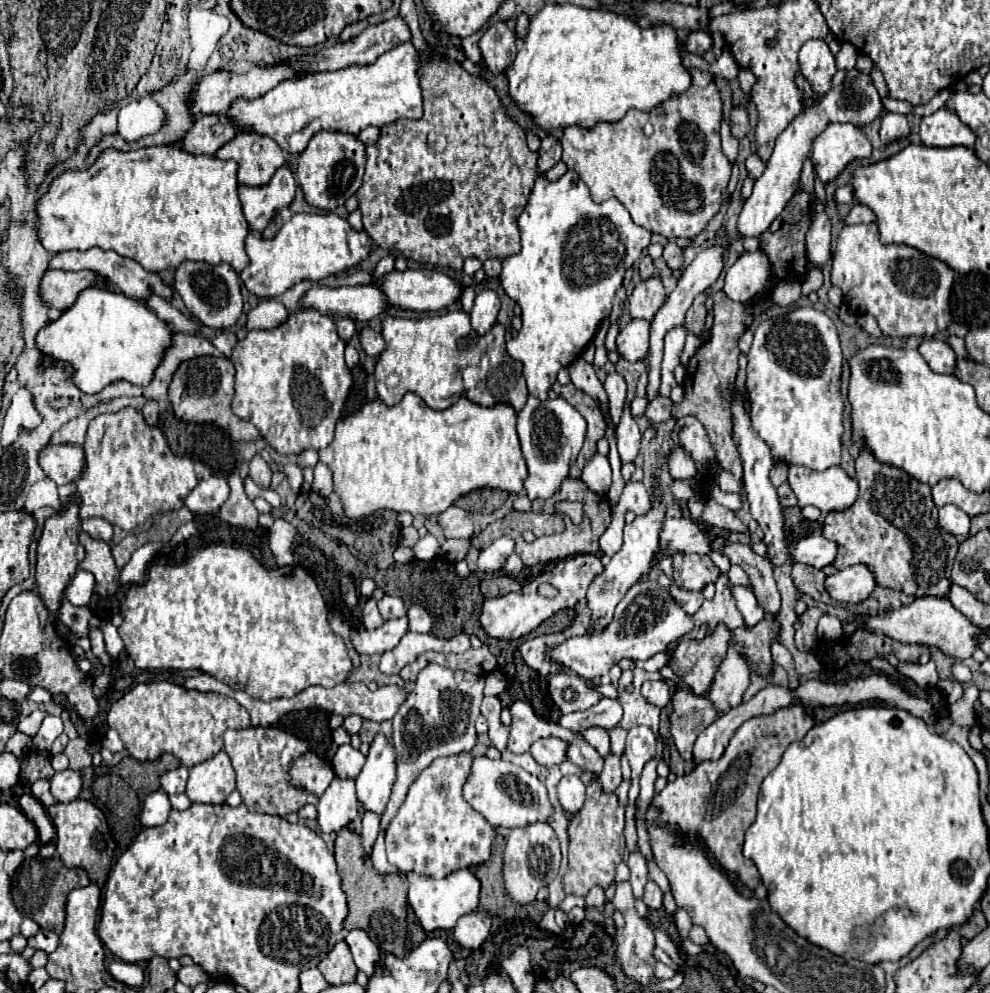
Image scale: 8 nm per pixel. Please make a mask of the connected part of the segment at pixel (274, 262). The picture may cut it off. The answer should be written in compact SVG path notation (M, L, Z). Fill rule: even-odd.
M335 212L329 214L293 214L273 240L263 240L253 232L247 236L247 254L251 264L241 272L241 280L249 292L259 298L275 298L303 280L321 280L357 266L371 254L371 236L353 230L347 218Z

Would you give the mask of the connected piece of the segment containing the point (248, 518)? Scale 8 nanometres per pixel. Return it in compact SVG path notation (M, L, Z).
M237 468L229 476L229 488L231 488L231 494L225 500L225 504L219 508L219 518L231 526L241 526L241 528L251 528L251 530L257 528L259 512L255 510L253 502L245 496L243 480Z

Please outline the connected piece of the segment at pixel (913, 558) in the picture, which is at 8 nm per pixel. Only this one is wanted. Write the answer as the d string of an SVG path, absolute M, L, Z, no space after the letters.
M863 448L857 456L855 478L861 490L857 502L843 512L827 514L823 522L825 538L841 546L835 568L843 570L861 562L873 570L879 586L887 586L915 598L947 596L959 542L953 534L945 532L939 526L931 488L927 484L921 484L901 468L875 460L875 456L867 448Z

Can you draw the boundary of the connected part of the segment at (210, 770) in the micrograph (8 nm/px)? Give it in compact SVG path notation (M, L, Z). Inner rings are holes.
M219 752L189 770L187 796L195 804L223 804L235 790L235 770L227 752Z

